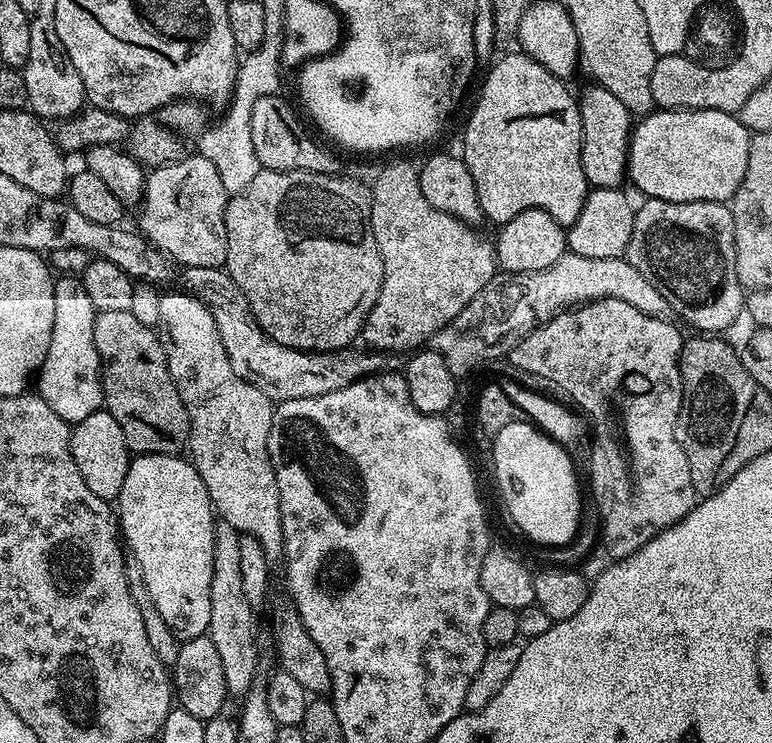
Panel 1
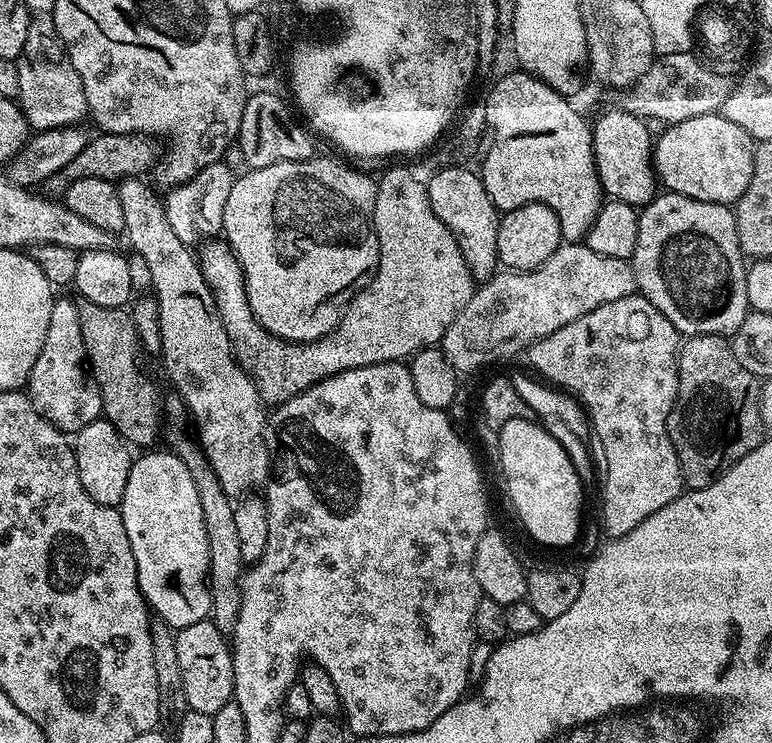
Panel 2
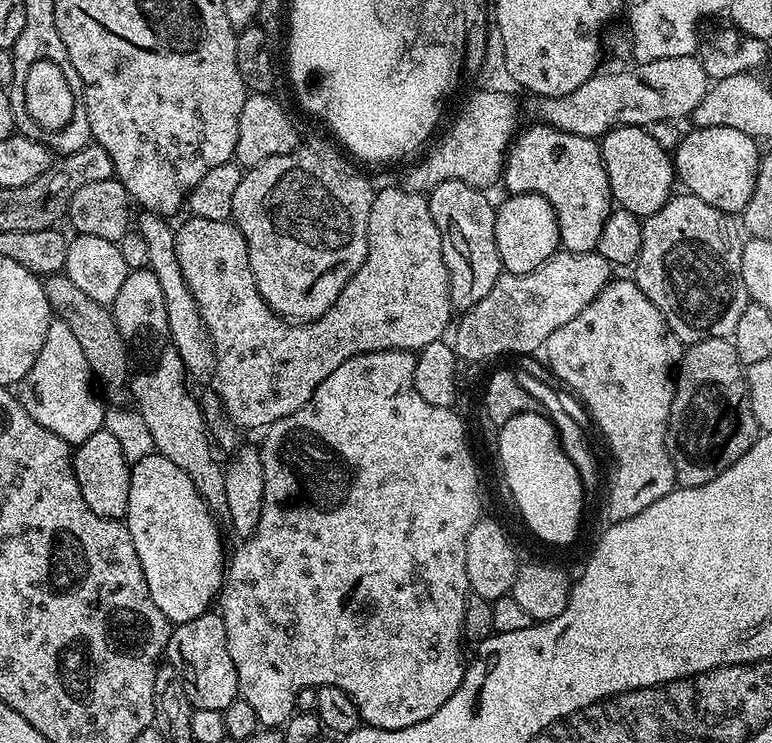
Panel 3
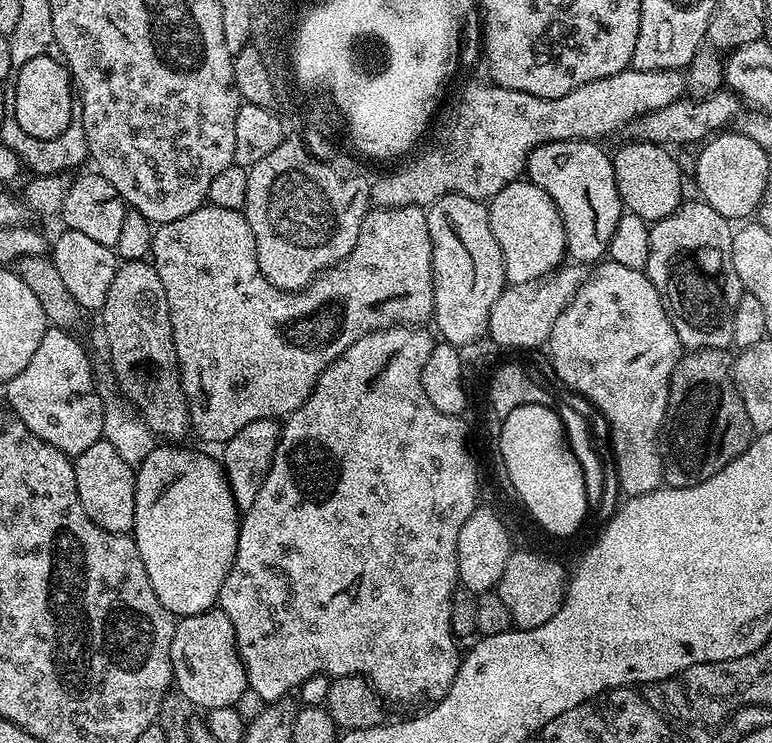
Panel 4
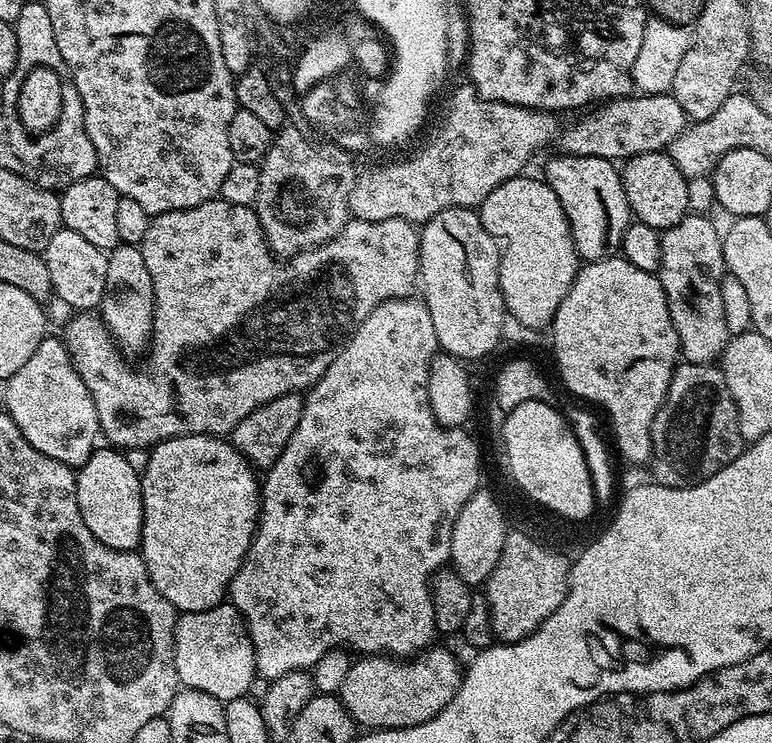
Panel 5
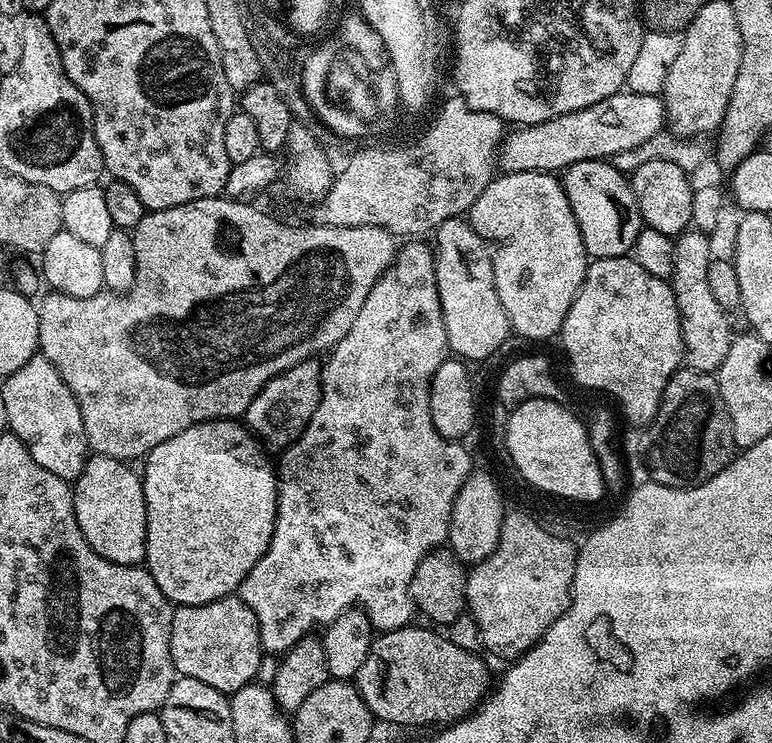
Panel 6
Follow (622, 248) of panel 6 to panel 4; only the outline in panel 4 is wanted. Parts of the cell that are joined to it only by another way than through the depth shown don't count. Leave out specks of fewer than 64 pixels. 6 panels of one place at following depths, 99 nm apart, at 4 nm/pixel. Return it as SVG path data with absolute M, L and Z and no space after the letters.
M591 140L550 142L532 151L526 165L527 179L546 190L554 206L558 206L566 230L567 255L585 266L595 265L607 257L610 237L622 211L611 155L604 153L600 146Z

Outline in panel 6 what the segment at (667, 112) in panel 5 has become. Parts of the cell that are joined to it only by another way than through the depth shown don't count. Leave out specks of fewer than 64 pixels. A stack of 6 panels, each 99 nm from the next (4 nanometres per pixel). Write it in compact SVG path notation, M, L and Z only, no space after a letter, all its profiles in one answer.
M622 90L618 94L610 94L610 98L602 98L602 102L594 102L594 106L586 106L586 110L574 110L546 122L513 127L496 149L496 163L501 173L560 174L574 166L574 162L608 160L622 150L632 150L665 128L664 102L660 96Z

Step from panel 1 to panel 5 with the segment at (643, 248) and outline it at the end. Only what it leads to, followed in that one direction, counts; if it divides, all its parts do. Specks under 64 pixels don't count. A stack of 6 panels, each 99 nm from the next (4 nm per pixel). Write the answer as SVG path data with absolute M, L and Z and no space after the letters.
M689 214L682 222L663 229L660 241L662 262L658 275L680 339L681 357L690 364L719 361L730 339L726 330L726 306L722 302L726 269L721 229L716 229L704 216Z

